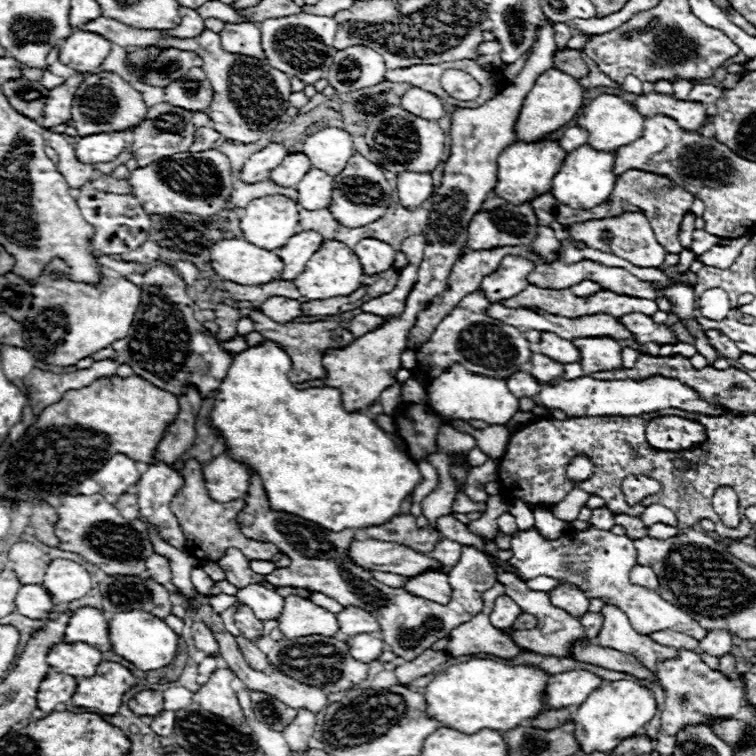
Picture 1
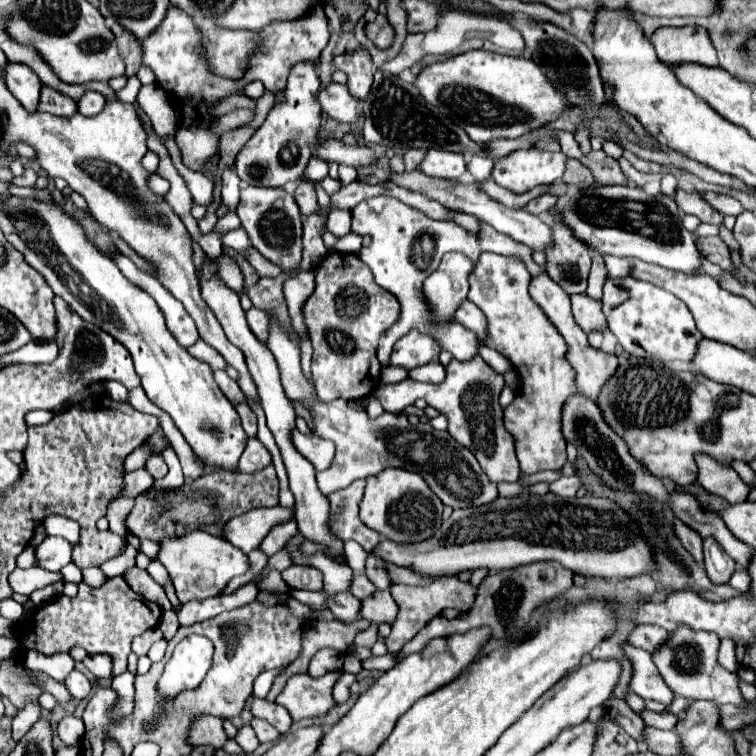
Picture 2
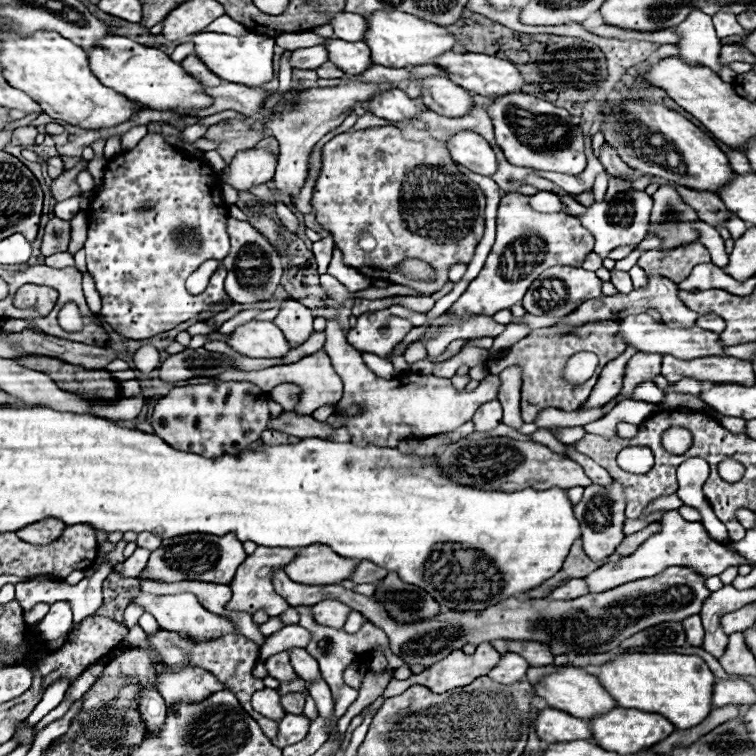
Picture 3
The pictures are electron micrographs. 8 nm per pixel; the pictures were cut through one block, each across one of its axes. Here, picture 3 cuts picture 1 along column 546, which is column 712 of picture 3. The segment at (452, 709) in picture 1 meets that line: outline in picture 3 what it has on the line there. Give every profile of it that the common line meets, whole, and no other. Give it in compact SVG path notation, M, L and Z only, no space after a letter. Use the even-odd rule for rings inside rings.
M620 654L598 668L598 682L608 688L620 708L636 708L642 712L658 712L668 718L678 730L700 724L712 710L714 674L700 656L688 654Z

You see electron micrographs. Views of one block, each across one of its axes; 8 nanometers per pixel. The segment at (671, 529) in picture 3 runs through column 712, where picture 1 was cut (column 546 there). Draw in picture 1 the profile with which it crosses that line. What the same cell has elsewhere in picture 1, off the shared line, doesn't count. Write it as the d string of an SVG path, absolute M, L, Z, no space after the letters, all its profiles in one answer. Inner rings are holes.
M594 526L582 532L564 534L560 540L546 540L534 528L528 532L516 532L512 536L512 558L510 564L518 570L520 578L530 580L536 576L552 576L564 578L576 584L580 590L588 594L588 598L602 598L606 604L620 606L628 618L632 618L632 626L642 634L650 634L656 630L674 630L696 638L698 642L706 636L706 630L680 608L672 606L664 598L660 598L654 590L634 586L628 580L632 566L636 566L636 548L628 536L616 536L610 530L598 530Z

